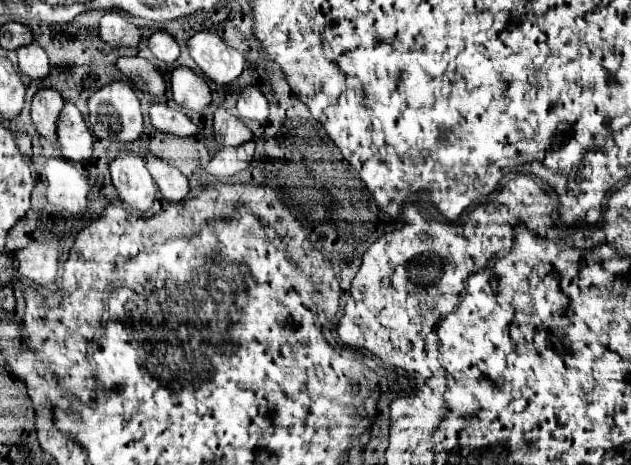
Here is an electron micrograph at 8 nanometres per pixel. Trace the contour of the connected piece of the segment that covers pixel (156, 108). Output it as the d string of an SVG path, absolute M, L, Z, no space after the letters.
M150 103L148 117L156 129L172 133L172 135L188 137L188 135L198 133L198 127L184 113L170 109L166 103Z

